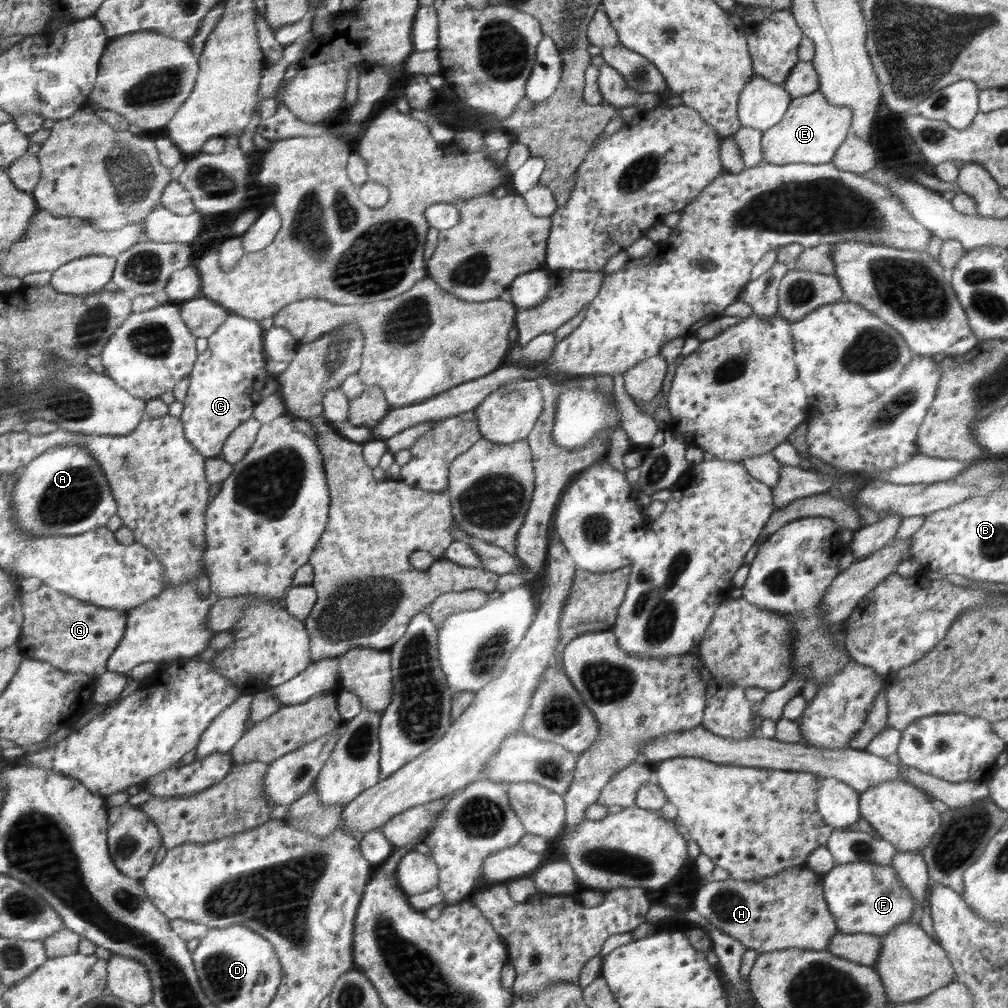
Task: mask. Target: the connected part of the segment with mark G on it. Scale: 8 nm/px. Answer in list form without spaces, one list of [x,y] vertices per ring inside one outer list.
[[[42,584],[35,591],[24,594],[23,607],[25,623],[23,636],[18,643],[25,658],[48,661],[59,669],[78,673],[85,672],[98,678],[109,671],[110,659],[126,634],[128,614],[89,603],[46,584]]]

